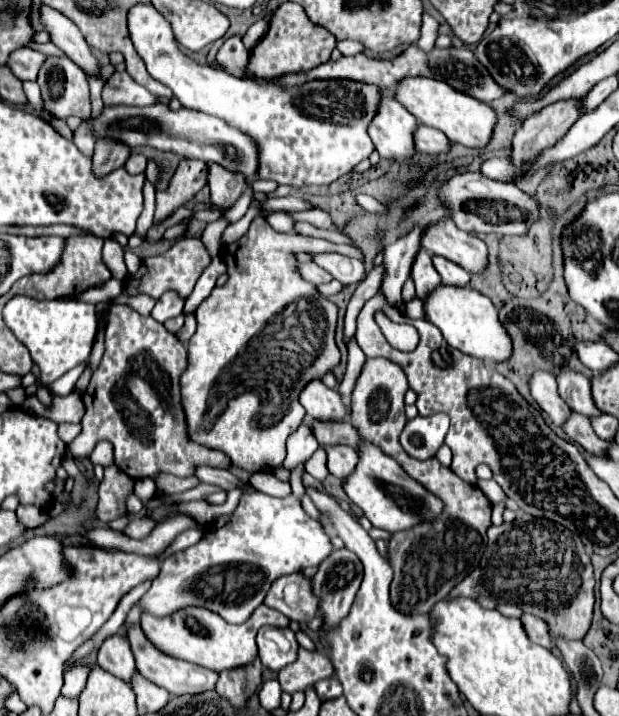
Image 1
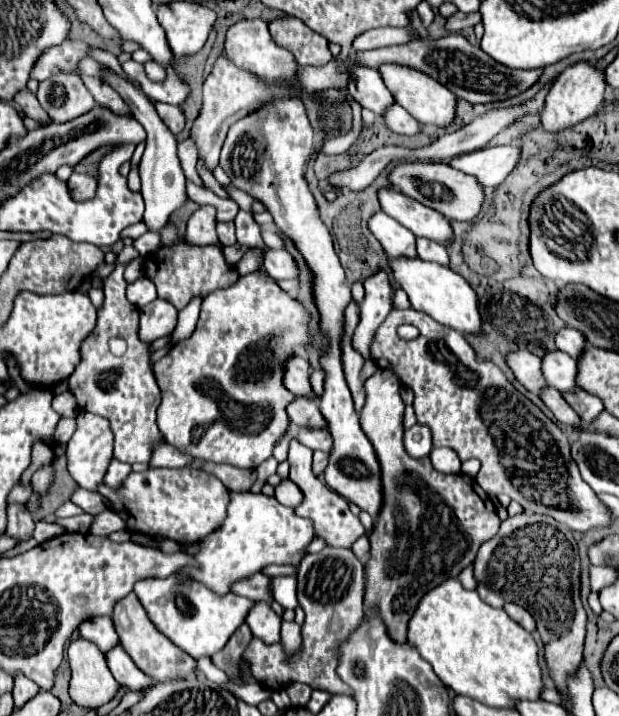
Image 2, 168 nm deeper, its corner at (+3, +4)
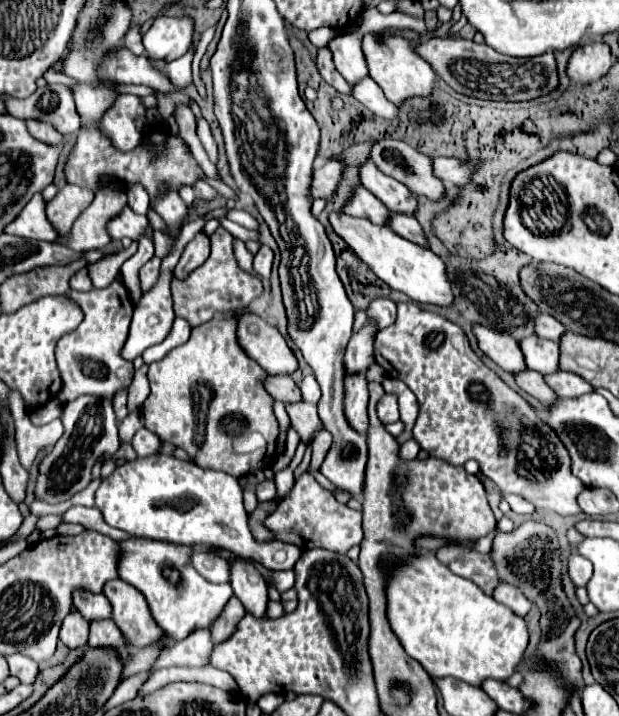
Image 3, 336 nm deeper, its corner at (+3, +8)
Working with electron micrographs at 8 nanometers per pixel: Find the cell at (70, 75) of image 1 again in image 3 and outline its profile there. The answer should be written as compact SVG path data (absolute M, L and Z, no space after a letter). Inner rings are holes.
M61 84L37 88L25 100L5 98L5 110L21 120L47 122L63 136L79 130L79 116L75 114L75 102L71 102L71 90Z

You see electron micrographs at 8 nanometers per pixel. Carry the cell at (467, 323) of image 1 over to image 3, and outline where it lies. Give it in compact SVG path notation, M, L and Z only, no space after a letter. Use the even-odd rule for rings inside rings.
M331 212L329 222L337 236L345 240L345 244L393 290L405 292L411 300L421 304L437 304L437 306L451 306L453 294L451 284L447 282L445 262L433 254L429 248L413 244L399 234L395 234L389 226L373 224L367 218L355 218L341 212Z

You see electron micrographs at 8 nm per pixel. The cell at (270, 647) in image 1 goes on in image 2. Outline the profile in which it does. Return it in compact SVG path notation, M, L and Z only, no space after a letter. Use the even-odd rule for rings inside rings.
M267 602L255 604L255 610L247 616L247 624L255 638L267 644L281 642L281 616L277 616Z

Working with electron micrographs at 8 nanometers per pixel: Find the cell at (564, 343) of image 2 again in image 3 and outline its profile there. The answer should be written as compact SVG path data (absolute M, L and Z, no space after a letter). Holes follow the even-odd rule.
M537 314L533 318L533 326L535 326L535 334L541 338L551 338L551 340L559 340L559 334L563 334L563 326L559 320L551 318L549 314Z

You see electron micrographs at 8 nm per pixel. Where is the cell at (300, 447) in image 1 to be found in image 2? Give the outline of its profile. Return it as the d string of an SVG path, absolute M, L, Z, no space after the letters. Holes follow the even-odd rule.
M295 436L291 438L289 442L289 456L287 456L287 462L291 466L291 472L289 472L289 478L301 488L301 492L305 494L305 500L295 508L295 512L303 518L311 518L313 520L313 526L315 526L315 532L317 536L325 538L327 544L331 546L343 546L343 548L349 548L363 532L363 524L359 522L357 516L351 514L349 510L349 502L339 496L337 492L333 492L329 486L325 486L323 482L319 482L319 478L311 472L311 456L313 456L313 450L303 446Z

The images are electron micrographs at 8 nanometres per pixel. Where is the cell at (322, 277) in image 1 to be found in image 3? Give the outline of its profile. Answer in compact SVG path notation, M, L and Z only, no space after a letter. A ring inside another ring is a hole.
M261 246L261 250L253 258L253 270L261 278L269 278L271 264L273 264L273 250L269 246Z

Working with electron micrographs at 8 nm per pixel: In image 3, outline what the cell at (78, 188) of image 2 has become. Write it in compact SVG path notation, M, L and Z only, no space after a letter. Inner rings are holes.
M63 186L57 196L47 202L45 214L49 222L57 228L59 238L67 238L71 234L71 226L77 220L77 216L93 202L93 194L89 190L77 188L77 186Z

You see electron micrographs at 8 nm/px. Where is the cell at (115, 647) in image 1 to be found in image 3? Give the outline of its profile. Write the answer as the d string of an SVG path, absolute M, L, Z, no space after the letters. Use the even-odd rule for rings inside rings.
M73 590L73 606L91 622L95 618L109 618L111 604L105 594L93 594L87 590Z

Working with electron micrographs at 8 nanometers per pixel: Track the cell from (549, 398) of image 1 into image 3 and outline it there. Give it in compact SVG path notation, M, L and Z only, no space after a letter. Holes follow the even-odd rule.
M473 324L473 334L477 338L477 346L479 350L491 358L497 366L501 366L507 372L515 372L515 370L523 370L525 362L523 362L523 354L519 352L519 344L515 338L511 338L509 334L499 334L497 330L485 328L481 324Z

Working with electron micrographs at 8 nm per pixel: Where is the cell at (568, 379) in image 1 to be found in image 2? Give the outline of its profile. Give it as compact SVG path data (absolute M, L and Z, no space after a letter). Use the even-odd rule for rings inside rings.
M555 350L551 354L543 356L543 376L549 386L557 388L563 394L575 392L575 378L579 372L579 364L569 354L563 354L561 350Z

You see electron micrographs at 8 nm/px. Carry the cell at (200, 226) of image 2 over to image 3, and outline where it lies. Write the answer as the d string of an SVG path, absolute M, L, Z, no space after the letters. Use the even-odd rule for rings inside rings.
M199 232L191 240L191 244L187 244L179 264L175 266L175 272L173 272L175 278L185 280L195 268L199 268L207 260L207 256L209 256L209 238L203 232Z

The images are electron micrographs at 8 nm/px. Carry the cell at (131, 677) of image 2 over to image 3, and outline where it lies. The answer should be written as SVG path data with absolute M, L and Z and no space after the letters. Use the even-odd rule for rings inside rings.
M103 618L103 620L93 620L91 622L91 632L89 632L89 646L103 646L103 648L115 648L117 652L125 654L125 640L113 618Z

